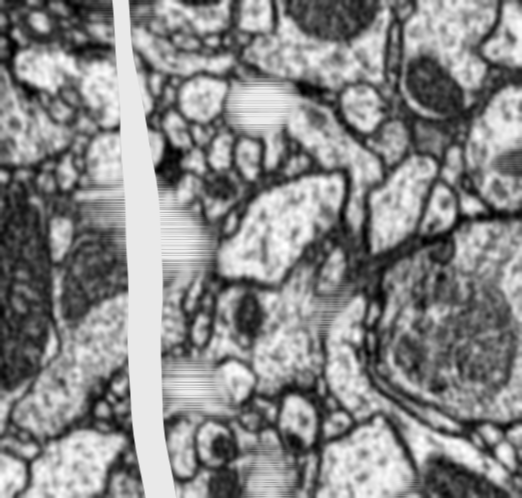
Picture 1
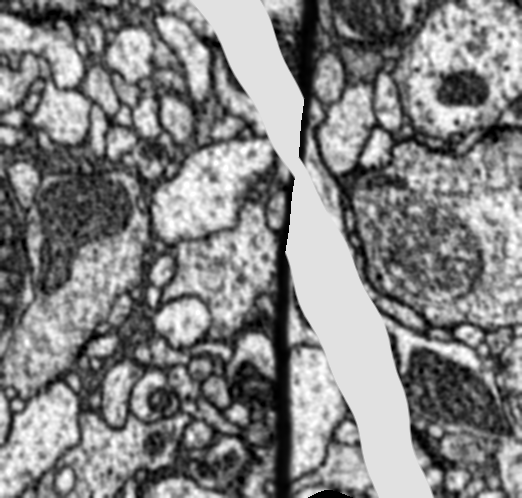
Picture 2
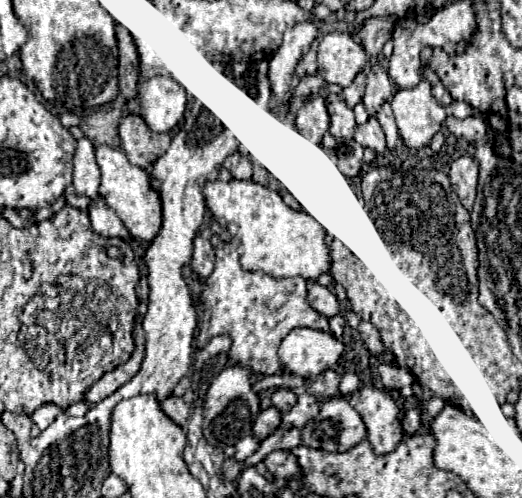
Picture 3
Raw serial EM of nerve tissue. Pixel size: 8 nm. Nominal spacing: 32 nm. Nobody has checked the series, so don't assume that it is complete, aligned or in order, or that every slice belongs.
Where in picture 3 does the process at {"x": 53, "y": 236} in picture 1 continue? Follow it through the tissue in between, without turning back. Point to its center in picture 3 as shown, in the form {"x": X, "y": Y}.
{"x": 463, "y": 175}

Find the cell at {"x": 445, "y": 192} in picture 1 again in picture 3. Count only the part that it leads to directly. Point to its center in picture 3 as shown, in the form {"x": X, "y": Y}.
{"x": 103, "y": 222}

